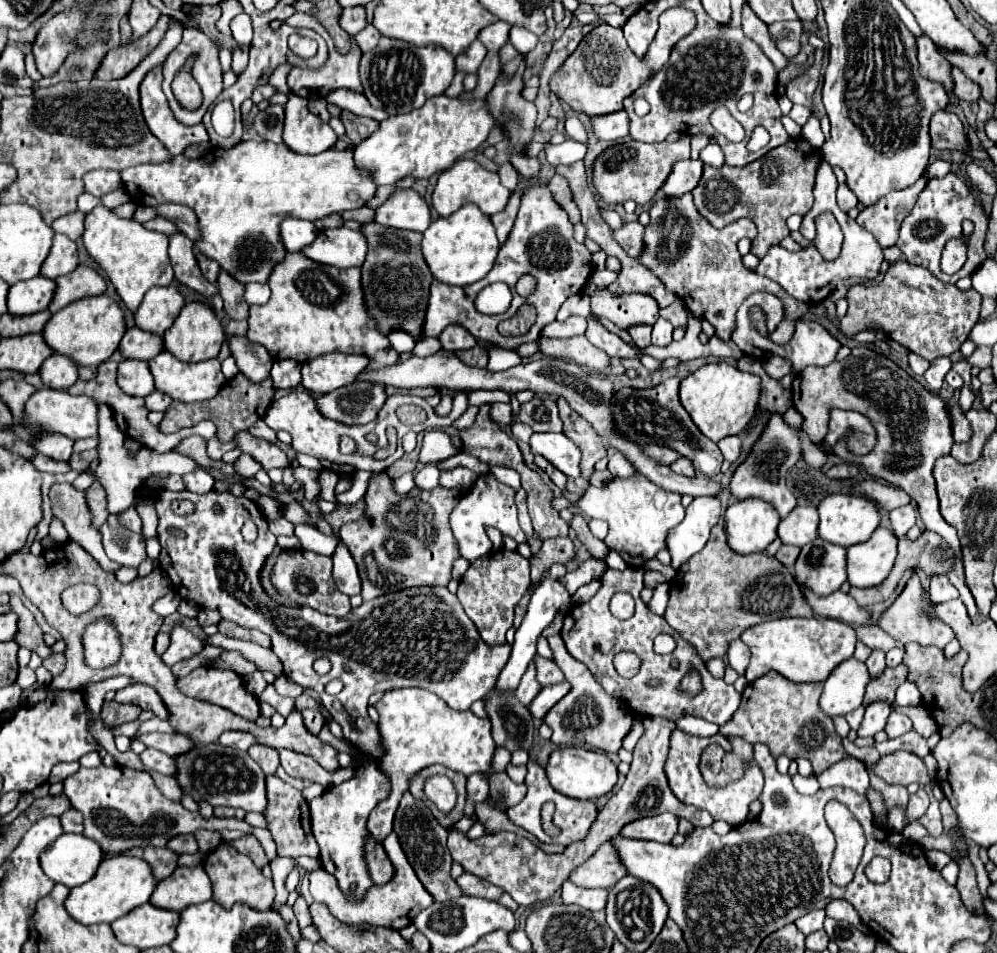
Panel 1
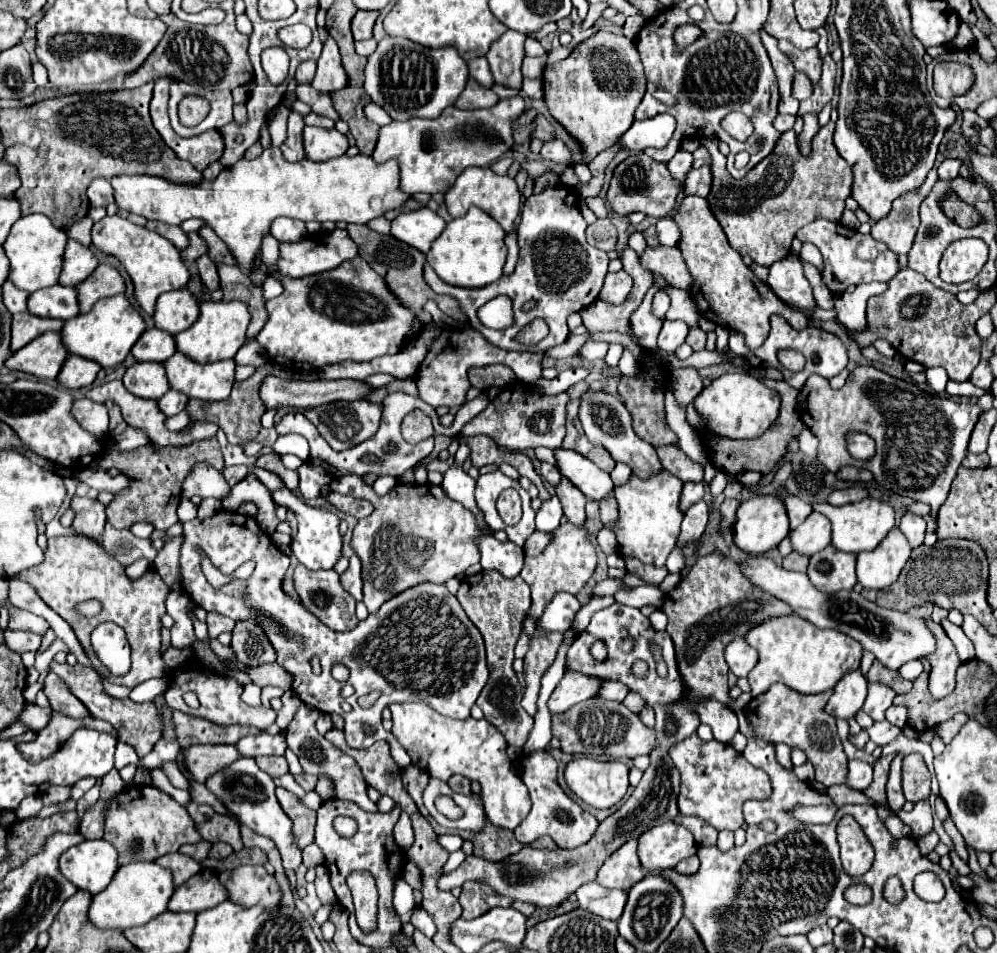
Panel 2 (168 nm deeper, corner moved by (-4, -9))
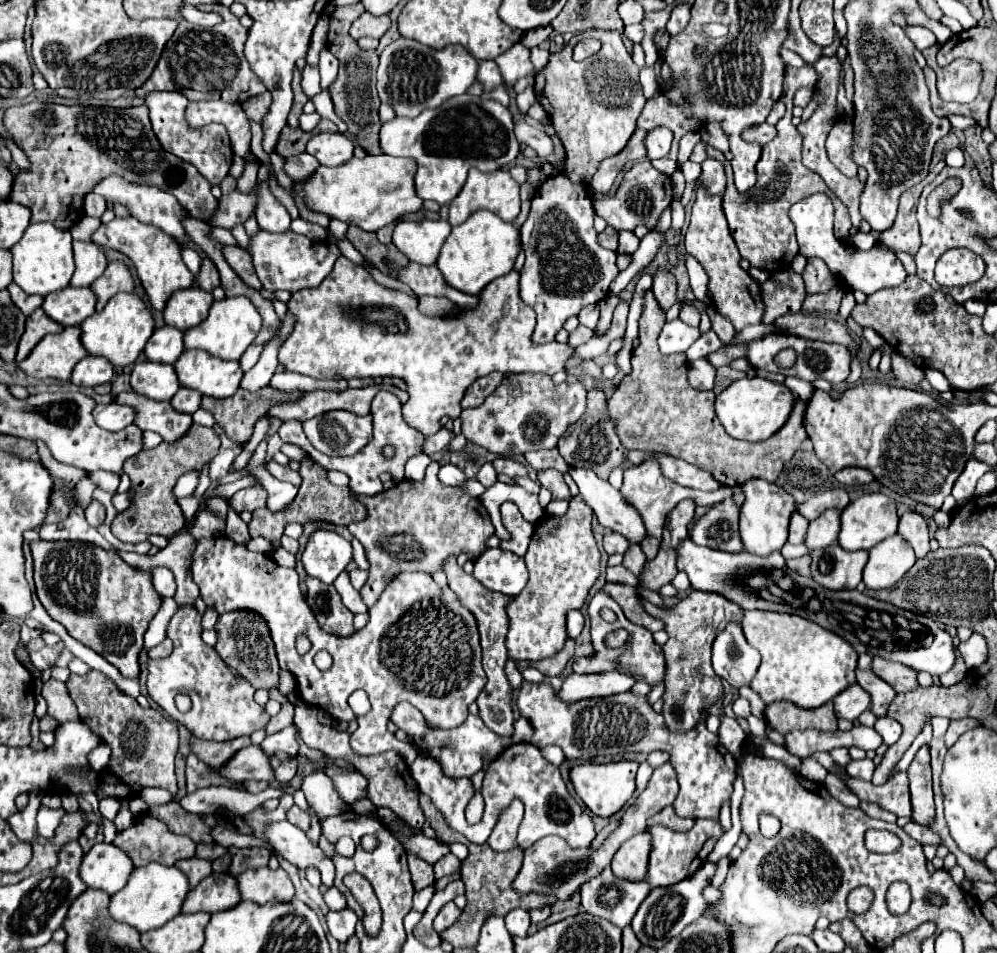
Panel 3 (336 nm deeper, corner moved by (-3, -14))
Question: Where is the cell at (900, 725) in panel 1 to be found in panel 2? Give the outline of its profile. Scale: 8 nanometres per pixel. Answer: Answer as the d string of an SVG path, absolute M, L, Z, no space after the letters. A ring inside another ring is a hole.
M887 720L875 722L867 732L869 732L871 740L873 740L877 746L885 746L885 744L893 742L893 740L901 734L901 730L899 730L897 726L893 726L891 722L887 722Z

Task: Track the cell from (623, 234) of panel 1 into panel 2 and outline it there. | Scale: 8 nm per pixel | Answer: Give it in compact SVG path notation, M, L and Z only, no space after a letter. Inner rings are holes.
M647 246L639 254L639 264L645 270L663 276L671 286L677 286L677 288L683 288L683 290L689 290L689 286L691 286L691 276L687 274L685 262L683 262L677 248Z

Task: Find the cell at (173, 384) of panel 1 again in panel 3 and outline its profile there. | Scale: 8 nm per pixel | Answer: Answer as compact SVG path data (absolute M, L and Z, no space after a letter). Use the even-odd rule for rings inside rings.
M186 349L174 369L182 387L194 387L202 395L218 399L234 395L244 375L238 361L218 359L202 349Z

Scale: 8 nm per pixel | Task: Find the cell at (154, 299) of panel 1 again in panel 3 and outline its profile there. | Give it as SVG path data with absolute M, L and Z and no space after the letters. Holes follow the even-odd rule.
M200 287L176 291L164 309L166 325L174 325L180 331L200 325L206 319L212 301L212 293L202 291Z

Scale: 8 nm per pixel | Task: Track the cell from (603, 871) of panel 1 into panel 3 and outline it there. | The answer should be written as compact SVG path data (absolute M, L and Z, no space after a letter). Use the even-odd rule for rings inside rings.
M638 833L622 843L622 847L616 851L612 859L612 871L614 875L620 875L622 879L644 879L648 869L648 857L652 851L650 833Z

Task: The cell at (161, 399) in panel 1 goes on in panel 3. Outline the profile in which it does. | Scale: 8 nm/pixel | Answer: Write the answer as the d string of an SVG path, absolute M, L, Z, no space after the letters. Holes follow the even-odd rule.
M182 387L174 397L172 397L172 405L176 411L182 411L182 413L194 413L200 409L200 401L202 401L202 393L200 391L194 391L194 389L186 389Z

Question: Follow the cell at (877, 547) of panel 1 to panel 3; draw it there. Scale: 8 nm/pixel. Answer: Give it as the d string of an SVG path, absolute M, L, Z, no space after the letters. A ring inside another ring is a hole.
M896 533L870 549L870 559L864 567L864 583L868 589L888 589L896 585L914 563L914 549Z

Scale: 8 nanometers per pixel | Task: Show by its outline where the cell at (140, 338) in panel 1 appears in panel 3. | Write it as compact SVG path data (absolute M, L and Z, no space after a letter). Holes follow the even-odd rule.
M170 325L156 329L150 341L146 343L144 355L148 357L148 361L158 361L158 363L168 363L168 365L176 363L176 359L184 351L182 335L184 335L182 331Z

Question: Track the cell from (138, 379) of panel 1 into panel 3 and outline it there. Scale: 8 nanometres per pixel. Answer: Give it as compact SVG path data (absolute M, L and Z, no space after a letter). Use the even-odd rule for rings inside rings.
M136 363L132 369L130 385L134 391L148 395L154 401L170 401L180 389L180 381L172 365L164 363Z

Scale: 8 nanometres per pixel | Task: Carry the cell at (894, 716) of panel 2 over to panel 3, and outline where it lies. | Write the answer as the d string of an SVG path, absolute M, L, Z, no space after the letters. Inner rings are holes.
M880 717L876 721L874 729L880 733L880 737L884 739L884 745L888 745L888 747L894 745L900 739L900 731L902 731L900 723L894 721L894 719L890 719L890 717Z

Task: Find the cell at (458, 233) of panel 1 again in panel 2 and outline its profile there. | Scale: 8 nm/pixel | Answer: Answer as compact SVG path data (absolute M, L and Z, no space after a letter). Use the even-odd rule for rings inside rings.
M471 208L463 218L451 220L441 236L431 244L427 252L427 264L437 272L437 276L461 288L483 288L493 284L503 274L503 264L507 256L505 248L505 230L479 208Z

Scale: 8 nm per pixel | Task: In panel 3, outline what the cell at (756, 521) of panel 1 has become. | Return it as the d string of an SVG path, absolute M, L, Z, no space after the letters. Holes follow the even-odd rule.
M750 479L742 485L742 489L746 501L740 509L740 535L746 551L754 555L770 555L772 551L780 551L788 539L790 517L796 511L794 497L786 489L764 479Z

